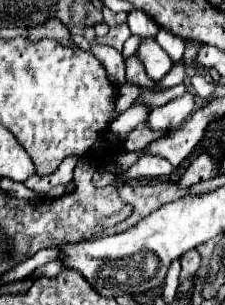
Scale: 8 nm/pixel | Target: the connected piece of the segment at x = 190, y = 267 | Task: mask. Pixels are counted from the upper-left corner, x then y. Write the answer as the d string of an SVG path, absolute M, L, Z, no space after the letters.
M187 252L181 260L181 276L179 284L183 284L187 278L193 278L201 266L201 254L199 252Z

